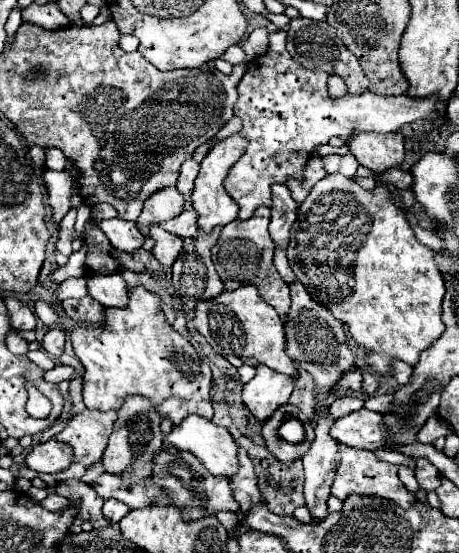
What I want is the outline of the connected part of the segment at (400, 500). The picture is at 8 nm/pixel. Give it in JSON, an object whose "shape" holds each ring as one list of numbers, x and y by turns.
{"shape":[[339,444,339,454,341,454,341,462,335,474,335,482,331,486,331,494,337,496,339,500,345,500,349,494,373,494,373,496,383,496,387,500,397,502,401,508,411,508,417,502,417,496,413,492,409,492,403,482,397,476,397,466,381,462,373,456,373,452,369,450,355,450,351,446,343,446]]}

